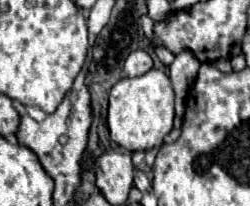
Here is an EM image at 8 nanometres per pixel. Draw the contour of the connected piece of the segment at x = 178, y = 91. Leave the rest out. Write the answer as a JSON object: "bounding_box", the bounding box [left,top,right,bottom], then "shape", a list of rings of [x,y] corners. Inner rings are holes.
{"bounding_box":[169,52,201,114],"shape":[[[179,52],[179,56],[175,56],[173,64],[169,66],[169,78],[171,78],[173,90],[175,90],[175,102],[177,102],[179,114],[183,112],[183,100],[187,96],[187,90],[195,82],[199,66],[201,66],[199,60],[195,60],[195,56],[191,56],[191,52]]]}

